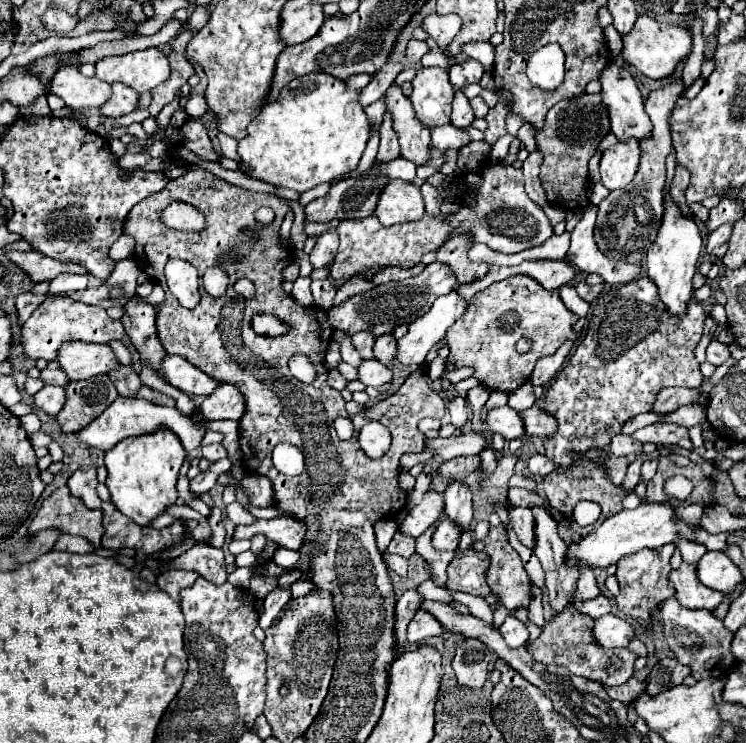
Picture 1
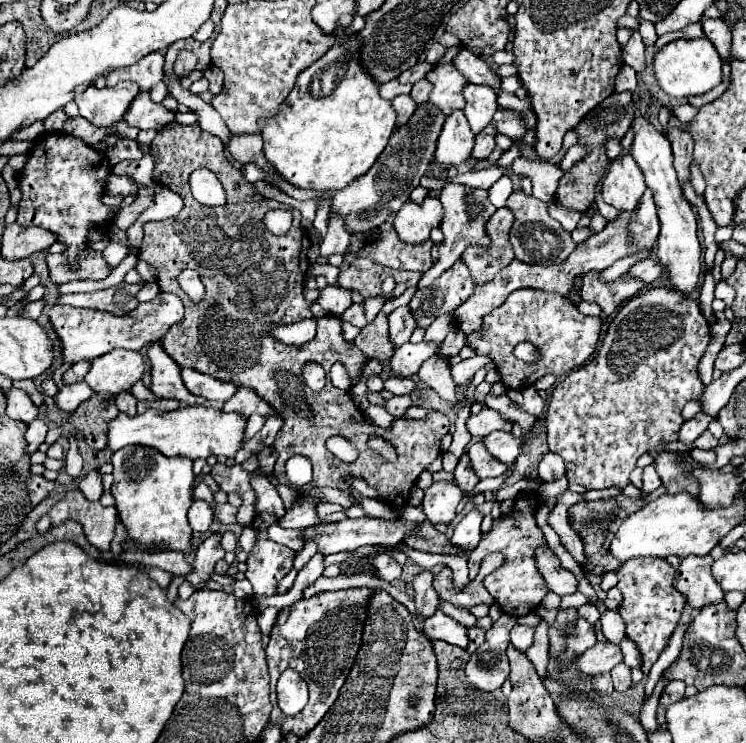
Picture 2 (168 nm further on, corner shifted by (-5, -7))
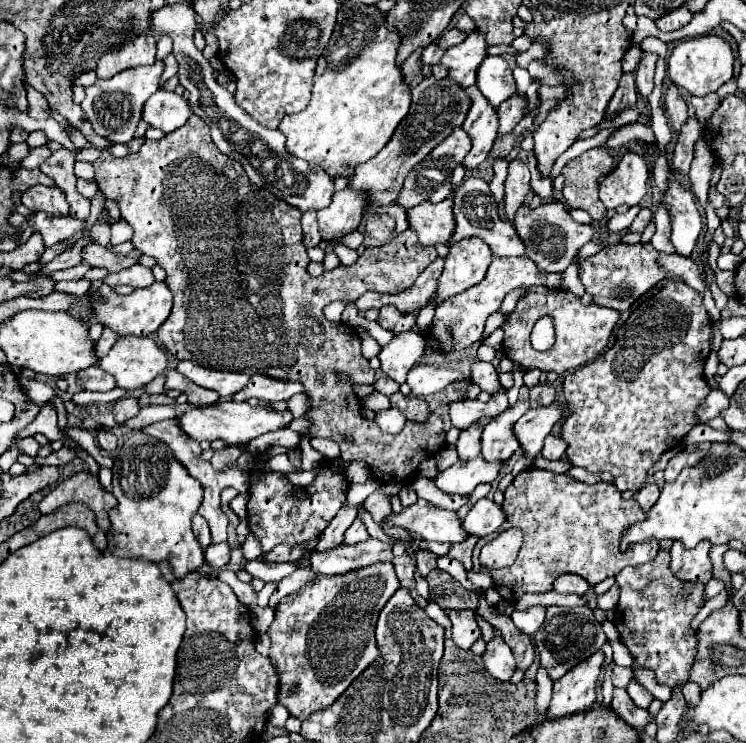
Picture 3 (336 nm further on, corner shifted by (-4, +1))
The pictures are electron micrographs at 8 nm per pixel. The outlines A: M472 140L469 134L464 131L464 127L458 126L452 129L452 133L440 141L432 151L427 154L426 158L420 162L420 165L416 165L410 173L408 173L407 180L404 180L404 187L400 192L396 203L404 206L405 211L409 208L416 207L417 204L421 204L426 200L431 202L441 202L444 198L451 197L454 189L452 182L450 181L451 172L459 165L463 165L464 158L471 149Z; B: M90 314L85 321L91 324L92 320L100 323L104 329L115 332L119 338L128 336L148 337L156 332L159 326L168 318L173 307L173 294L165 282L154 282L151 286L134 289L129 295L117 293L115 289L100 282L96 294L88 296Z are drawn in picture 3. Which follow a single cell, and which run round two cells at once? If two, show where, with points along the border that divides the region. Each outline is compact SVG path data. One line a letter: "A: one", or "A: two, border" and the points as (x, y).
A: one
B: one

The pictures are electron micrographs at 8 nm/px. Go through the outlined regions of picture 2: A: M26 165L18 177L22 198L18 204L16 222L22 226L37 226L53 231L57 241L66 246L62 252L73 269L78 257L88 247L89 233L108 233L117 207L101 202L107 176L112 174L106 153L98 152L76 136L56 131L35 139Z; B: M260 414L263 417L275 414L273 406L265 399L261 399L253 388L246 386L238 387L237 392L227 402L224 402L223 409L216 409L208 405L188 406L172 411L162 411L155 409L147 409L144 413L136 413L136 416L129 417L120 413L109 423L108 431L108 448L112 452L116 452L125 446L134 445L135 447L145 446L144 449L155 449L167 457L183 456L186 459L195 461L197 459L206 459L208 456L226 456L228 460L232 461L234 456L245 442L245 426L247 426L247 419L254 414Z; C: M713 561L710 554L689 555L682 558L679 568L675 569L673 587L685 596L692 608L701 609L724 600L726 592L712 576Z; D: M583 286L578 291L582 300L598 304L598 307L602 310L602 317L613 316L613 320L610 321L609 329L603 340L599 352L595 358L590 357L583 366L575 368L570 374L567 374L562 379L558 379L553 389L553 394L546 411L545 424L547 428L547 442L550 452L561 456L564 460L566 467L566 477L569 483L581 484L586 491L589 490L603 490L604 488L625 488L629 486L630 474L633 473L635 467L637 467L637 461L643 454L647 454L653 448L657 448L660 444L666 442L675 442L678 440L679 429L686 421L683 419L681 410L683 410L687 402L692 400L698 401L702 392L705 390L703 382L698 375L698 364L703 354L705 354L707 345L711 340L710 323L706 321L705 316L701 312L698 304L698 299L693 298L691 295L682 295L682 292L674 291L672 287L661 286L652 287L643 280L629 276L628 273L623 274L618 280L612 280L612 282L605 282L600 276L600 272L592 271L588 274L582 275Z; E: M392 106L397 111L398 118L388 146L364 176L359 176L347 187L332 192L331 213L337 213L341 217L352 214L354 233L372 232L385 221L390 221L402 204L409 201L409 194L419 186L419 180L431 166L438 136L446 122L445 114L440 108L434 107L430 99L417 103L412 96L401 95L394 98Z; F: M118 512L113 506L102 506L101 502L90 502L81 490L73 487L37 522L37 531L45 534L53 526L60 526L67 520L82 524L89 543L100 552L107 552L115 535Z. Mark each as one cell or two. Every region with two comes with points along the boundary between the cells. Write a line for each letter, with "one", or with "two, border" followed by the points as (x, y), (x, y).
A: one
B: two, border (222, 411), (236, 411), (247, 417)
C: one
D: two, border (648, 286), (623, 303), (614, 315)
E: two, border (418, 103), (408, 119), (396, 127)
F: one

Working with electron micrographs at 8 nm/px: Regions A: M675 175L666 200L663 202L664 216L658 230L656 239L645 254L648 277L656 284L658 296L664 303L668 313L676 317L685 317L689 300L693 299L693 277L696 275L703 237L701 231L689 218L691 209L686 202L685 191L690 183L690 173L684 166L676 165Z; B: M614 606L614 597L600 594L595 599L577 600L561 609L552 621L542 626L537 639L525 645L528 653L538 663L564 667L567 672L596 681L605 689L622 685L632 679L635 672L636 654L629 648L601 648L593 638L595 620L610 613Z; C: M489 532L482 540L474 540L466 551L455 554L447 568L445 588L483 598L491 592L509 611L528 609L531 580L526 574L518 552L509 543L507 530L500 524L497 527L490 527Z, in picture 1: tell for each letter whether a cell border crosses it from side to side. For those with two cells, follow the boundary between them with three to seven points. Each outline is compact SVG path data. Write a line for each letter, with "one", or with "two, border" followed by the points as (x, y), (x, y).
A: two, border (668, 194), (676, 206), (688, 216)
B: two, border (573, 602), (577, 608), (587, 613), (594, 620)
C: two, border (470, 547), (482, 550), (489, 557), (490, 562), (486, 574), (486, 583), (489, 591)

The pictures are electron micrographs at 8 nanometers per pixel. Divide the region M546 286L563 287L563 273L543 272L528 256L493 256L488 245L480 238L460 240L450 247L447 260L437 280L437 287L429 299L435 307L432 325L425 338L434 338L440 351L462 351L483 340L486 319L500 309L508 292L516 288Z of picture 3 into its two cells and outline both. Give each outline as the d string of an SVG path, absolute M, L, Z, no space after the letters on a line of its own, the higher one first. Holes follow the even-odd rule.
M480 238L460 240L451 246L429 303L438 307L445 300L450 300L482 282L492 258L492 251Z
M525 255L493 256L482 282L435 307L432 325L423 335L425 338L434 338L444 354L465 350L466 347L471 347L483 340L482 333L486 319L500 309L502 300L508 292L513 292L516 288L535 286L546 286L551 289L563 287L563 273L543 272L533 260Z

